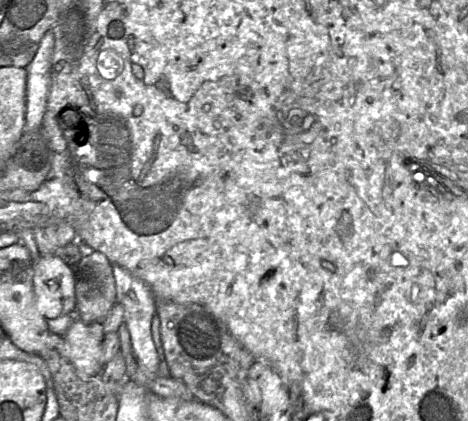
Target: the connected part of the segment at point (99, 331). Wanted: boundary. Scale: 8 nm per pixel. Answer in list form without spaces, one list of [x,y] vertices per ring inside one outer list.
[[[75,319],[63,335],[67,355],[82,379],[92,379],[101,373],[104,336],[102,322],[79,319]]]

